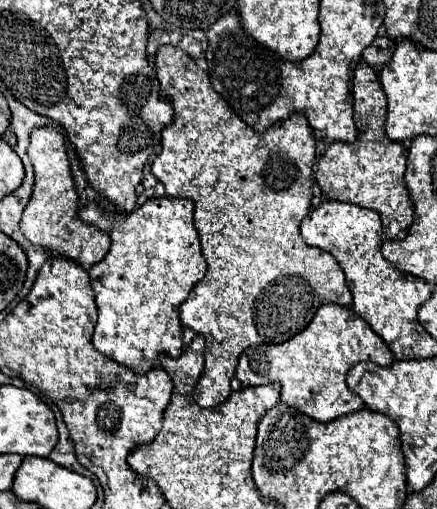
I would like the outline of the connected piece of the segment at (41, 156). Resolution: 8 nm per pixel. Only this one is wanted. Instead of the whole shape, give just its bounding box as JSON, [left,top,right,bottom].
[20,127,110,269]

